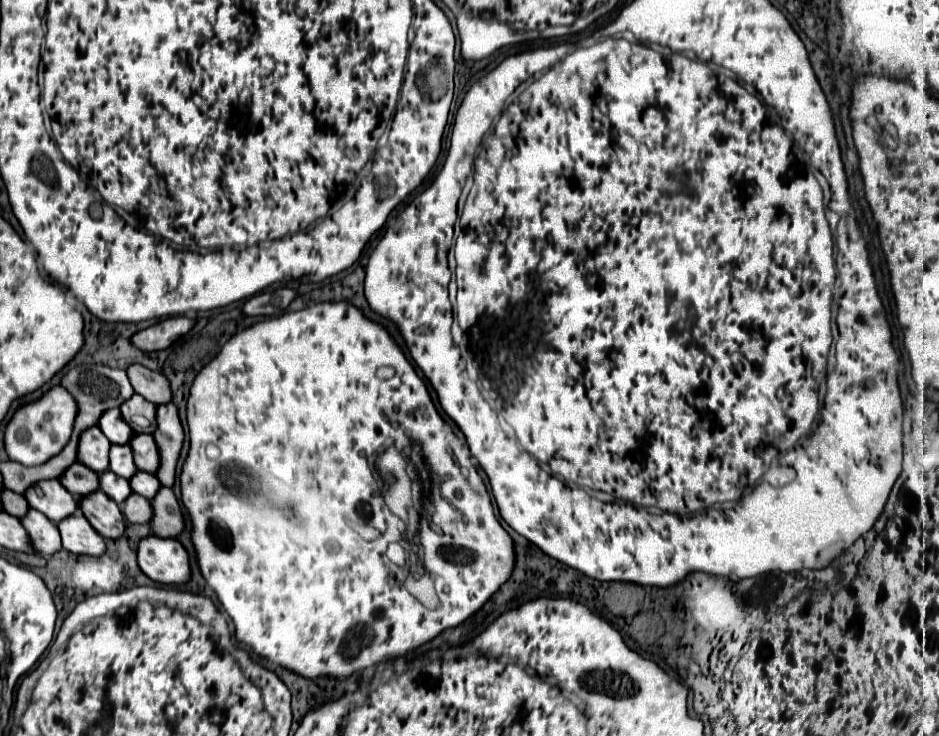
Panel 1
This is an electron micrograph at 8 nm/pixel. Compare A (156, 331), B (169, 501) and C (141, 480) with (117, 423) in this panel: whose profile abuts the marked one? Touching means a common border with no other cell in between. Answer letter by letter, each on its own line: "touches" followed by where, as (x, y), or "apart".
A: apart
B: apart
C: apart

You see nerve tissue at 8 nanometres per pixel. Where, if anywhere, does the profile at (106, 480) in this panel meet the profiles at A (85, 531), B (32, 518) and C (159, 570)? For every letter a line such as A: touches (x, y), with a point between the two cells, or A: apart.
A: apart
B: apart
C: apart

